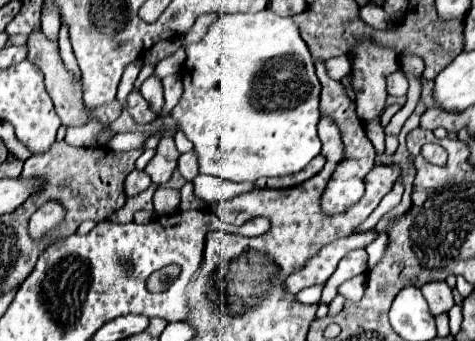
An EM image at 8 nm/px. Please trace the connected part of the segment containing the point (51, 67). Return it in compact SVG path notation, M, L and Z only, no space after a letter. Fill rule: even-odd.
M35 32L35 36L29 36L27 40L27 60L31 60L43 74L45 74L45 86L47 92L55 104L55 110L59 114L59 118L63 120L65 126L79 126L85 124L89 118L89 108L83 104L81 100L81 82L75 80L63 66L61 58L59 58L59 46L55 42L49 42L43 32Z

